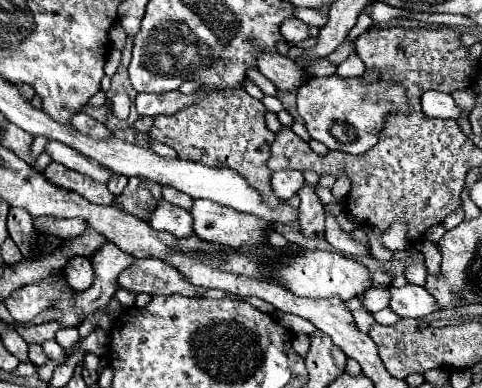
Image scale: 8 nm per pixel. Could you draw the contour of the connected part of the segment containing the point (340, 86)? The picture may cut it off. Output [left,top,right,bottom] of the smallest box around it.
[298,78,408,154]

